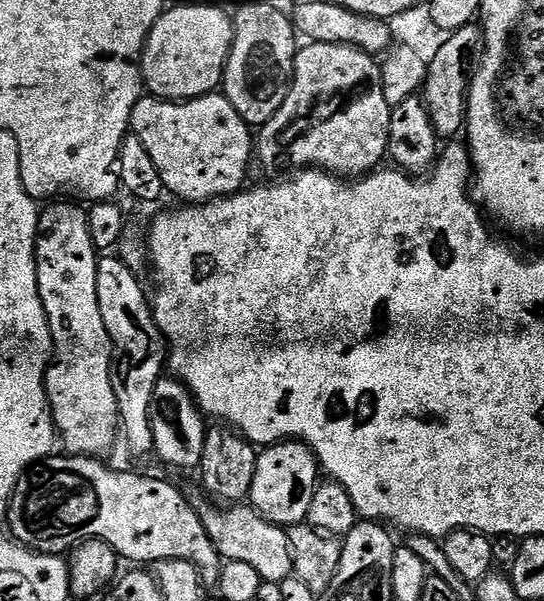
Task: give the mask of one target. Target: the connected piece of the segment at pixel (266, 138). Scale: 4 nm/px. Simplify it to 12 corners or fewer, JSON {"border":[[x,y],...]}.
{"border":[[312,43],[257,131],[267,167],[362,177],[388,158],[376,56]]}

